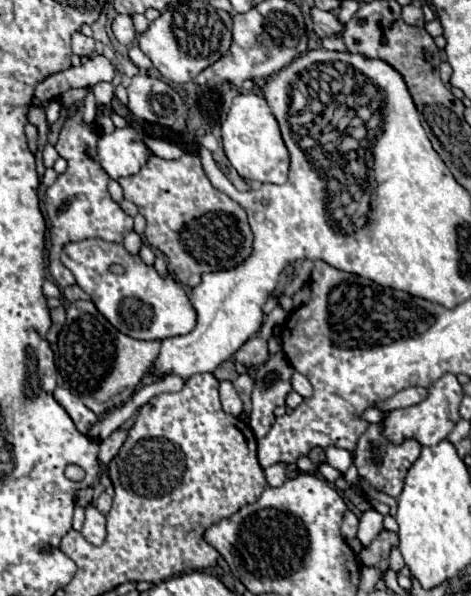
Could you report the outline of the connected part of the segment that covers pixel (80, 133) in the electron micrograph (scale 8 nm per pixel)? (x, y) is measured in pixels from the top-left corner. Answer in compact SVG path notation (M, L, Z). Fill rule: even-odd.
M81 110L75 112L75 116L67 118L59 140L55 144L55 150L61 158L67 160L67 170L57 178L53 186L47 188L43 202L49 216L49 238L51 238L51 250L49 250L49 272L53 282L59 288L67 288L75 284L75 278L67 266L59 260L61 250L69 242L87 240L87 238L101 238L105 242L123 242L125 234L133 230L133 218L127 216L119 204L113 202L113 198L107 192L109 176L103 172L97 160L95 152L95 134L97 126L83 126L81 122ZM91 154L91 156L89 156Z

